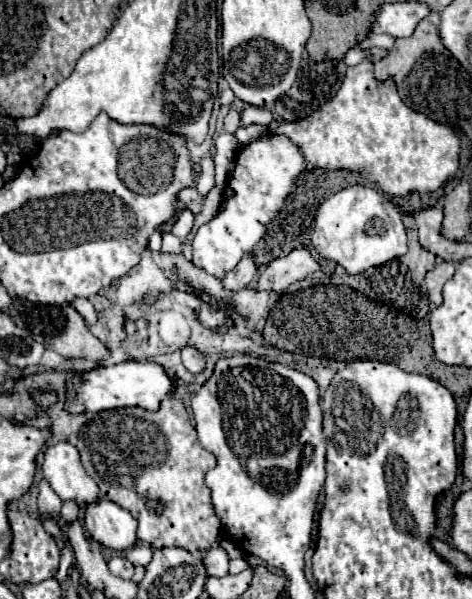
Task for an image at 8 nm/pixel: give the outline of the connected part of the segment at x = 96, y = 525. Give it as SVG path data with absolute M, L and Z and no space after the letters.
M97 499L85 505L85 529L91 537L115 551L125 551L137 543L137 521L133 515L113 501Z

